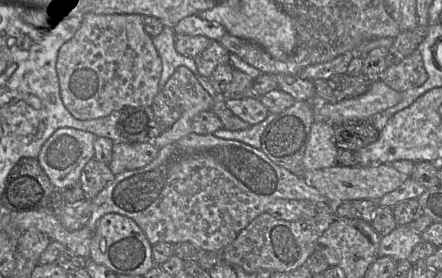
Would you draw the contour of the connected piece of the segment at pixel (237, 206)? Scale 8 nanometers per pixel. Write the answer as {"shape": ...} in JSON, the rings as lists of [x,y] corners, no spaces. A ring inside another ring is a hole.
{"shape":[[[192,132],[178,141],[159,149],[156,158],[145,167],[116,175],[115,179],[92,199],[92,214],[86,226],[94,232],[99,220],[105,214],[118,213],[134,220],[143,230],[151,245],[159,242],[170,244],[190,242],[197,246],[202,252],[221,252],[237,238],[239,233],[247,227],[252,220],[264,213],[267,205],[275,199],[309,200],[316,203],[318,206],[334,206],[331,205],[330,201],[325,196],[321,195],[317,189],[312,187],[304,177],[298,177],[284,167],[275,164],[261,151],[261,149],[256,149],[237,140],[221,139],[213,134],[199,135]]]}

